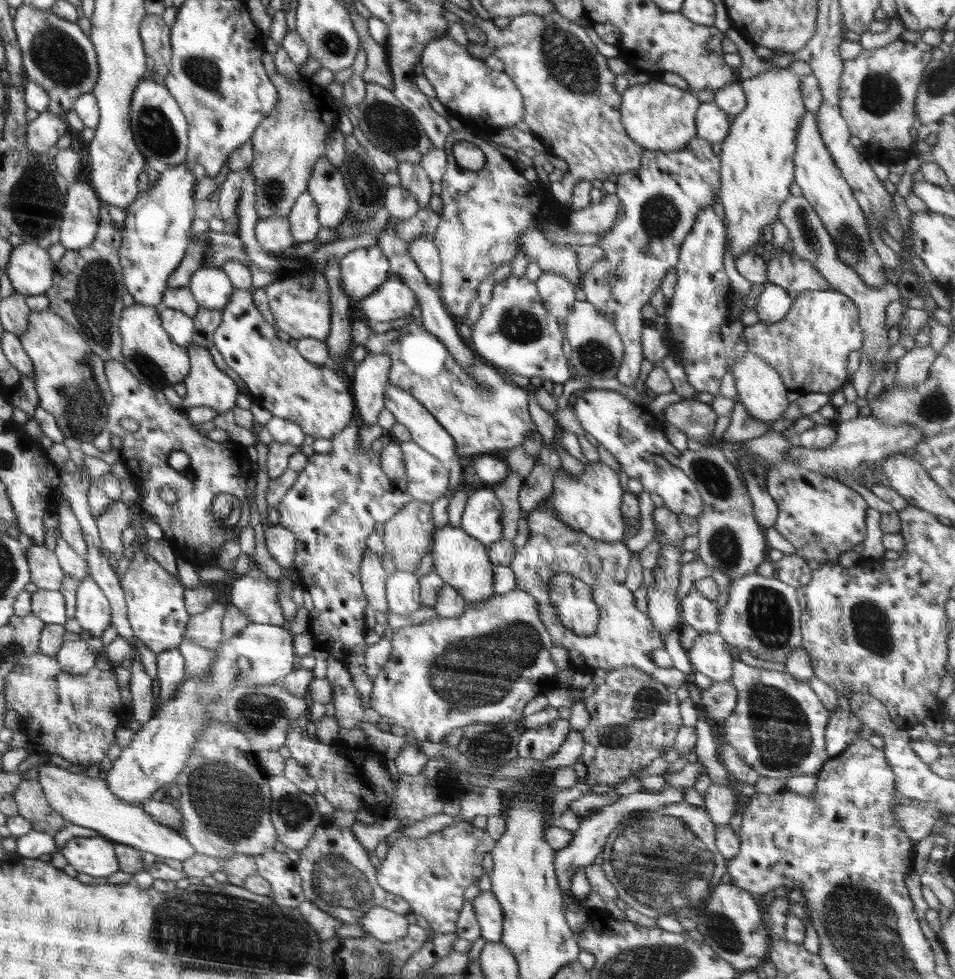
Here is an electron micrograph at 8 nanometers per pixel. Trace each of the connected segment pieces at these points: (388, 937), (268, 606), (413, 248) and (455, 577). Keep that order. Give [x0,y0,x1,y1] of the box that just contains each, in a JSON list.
[[359,906,409,942],[226,565,286,626],[408,235,441,287],[432,524,493,604]]

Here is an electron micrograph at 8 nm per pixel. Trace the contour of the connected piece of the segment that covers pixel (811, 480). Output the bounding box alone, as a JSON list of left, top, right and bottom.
[767,460,869,563]

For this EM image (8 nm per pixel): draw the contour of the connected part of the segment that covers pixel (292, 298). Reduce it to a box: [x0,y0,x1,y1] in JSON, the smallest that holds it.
[265,270,331,342]

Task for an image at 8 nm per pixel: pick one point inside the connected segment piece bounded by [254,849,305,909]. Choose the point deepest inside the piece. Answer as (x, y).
(277, 868)

